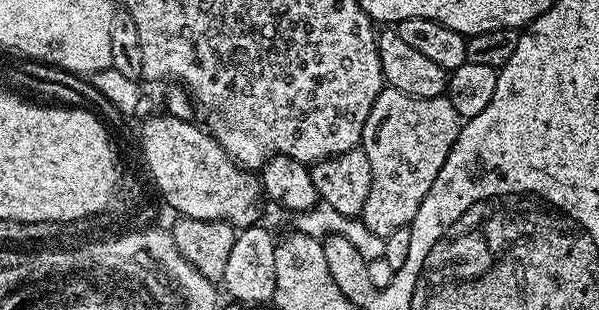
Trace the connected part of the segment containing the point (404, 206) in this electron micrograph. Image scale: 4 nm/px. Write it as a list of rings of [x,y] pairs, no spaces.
[[[381,90],[370,116],[366,116],[362,139],[372,173],[370,196],[366,196],[362,215],[366,228],[386,239],[398,228],[411,227],[426,192],[438,180],[438,172],[442,172],[442,164],[458,140],[461,125],[462,119],[447,96],[415,98],[406,92]]]

